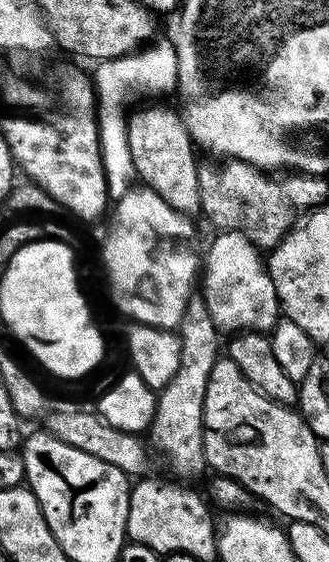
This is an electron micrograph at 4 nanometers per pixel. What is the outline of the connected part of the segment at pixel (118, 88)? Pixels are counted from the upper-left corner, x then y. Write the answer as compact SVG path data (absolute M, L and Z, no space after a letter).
M168 39L158 42L124 57L98 61L95 74L92 73L91 76L96 94L95 115L99 120L103 170L106 172L108 195L115 200L130 189L137 176L133 168L132 153L129 152L128 115L125 102L134 90L146 90L149 94L159 94L163 90L176 89L177 60L174 43Z

